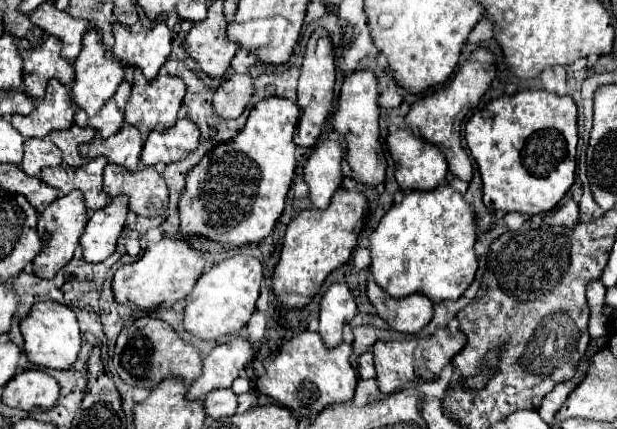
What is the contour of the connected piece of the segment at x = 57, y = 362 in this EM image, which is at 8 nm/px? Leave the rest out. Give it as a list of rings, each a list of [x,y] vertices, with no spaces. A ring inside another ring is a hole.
[[[36,302],[30,314],[22,320],[20,330],[24,336],[24,352],[32,364],[66,370],[78,360],[82,348],[82,334],[78,328],[76,314],[70,308],[58,302]]]

